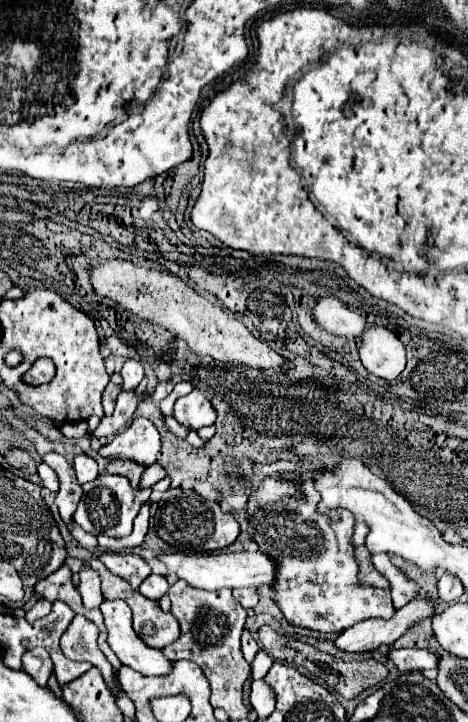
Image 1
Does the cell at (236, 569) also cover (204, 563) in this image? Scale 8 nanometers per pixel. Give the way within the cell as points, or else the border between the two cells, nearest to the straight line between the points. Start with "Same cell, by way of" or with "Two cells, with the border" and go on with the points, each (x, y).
Same cell, by way of (220, 570)

